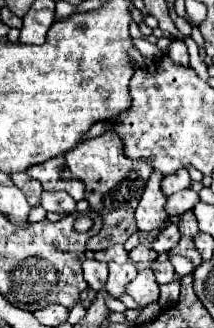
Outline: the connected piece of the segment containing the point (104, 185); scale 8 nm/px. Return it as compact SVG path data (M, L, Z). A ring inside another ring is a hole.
M101 134L97 138L85 140L77 144L73 150L65 154L67 166L75 178L83 180L87 186L85 200L93 210L103 216L103 228L97 236L93 236L87 244L91 252L105 250L113 244L125 244L131 234L137 232L133 212L143 194L143 186L153 172L153 168L145 160L131 160L123 154L123 144L117 134Z

